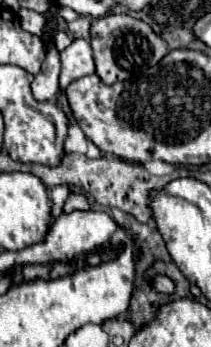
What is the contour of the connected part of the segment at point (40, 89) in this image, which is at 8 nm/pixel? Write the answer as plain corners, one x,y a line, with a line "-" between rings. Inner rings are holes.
52,47
46,53
46,61
42,63
42,71
32,81
32,95
36,101
50,101
58,93
58,75
60,75
60,57

